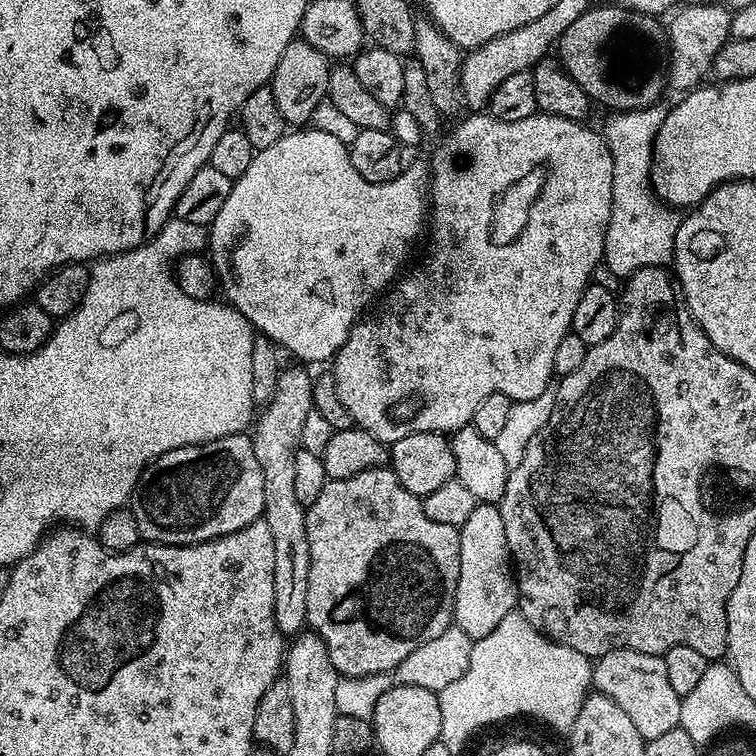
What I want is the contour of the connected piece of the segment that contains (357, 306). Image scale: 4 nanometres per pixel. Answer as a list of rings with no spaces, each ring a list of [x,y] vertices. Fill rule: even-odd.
[[[308,126],[303,130],[289,131],[282,138],[278,138],[278,142],[274,142],[274,146],[259,149],[255,158],[250,162],[250,167],[246,169],[246,174],[242,174],[232,181],[232,189],[229,196],[226,197],[226,202],[222,202],[222,210],[218,210],[218,214],[212,219],[211,225],[207,229],[206,252],[212,265],[216,268],[218,284],[222,292],[224,288],[223,299],[232,307],[237,308],[259,335],[267,336],[285,353],[287,353],[286,351],[293,352],[300,359],[297,361],[307,362],[309,365],[320,364],[323,360],[328,362],[335,357],[336,351],[346,342],[349,330],[360,319],[365,309],[401,275],[400,267],[403,266],[404,259],[407,258],[408,251],[412,248],[412,243],[419,238],[420,231],[423,228],[425,231],[429,216],[430,168],[425,161],[424,164],[420,160],[414,161],[413,164],[411,161],[404,171],[398,173],[390,182],[381,184],[366,182],[366,178],[362,178],[362,174],[358,174],[358,170],[354,170],[354,166],[350,162],[347,144],[342,143],[331,134]]]

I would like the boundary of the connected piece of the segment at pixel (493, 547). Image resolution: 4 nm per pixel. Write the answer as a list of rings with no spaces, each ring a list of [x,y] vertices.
[[[477,503],[459,530],[460,565],[452,619],[475,642],[486,638],[486,634],[506,618],[506,614],[517,611],[516,577],[506,542],[506,526],[502,526],[502,514],[497,505]]]

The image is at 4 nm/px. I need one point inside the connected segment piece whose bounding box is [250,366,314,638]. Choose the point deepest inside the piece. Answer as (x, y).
(276, 439)

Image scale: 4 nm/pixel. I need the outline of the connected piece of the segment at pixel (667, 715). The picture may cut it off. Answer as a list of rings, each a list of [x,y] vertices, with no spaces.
[[[629,648],[610,650],[593,663],[592,688],[618,702],[618,706],[622,706],[623,712],[630,717],[630,722],[634,722],[638,734],[642,734],[646,742],[680,727],[682,698],[674,694],[670,687],[663,655],[655,656]]]

